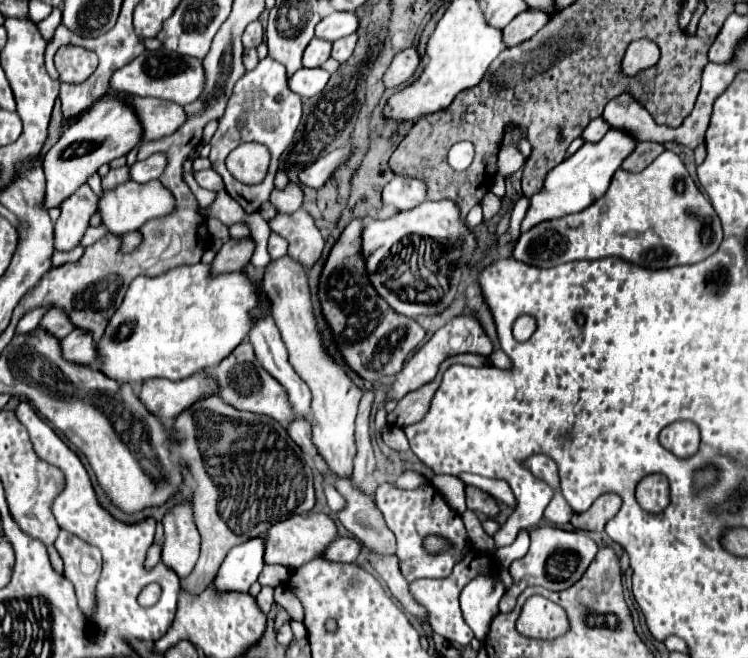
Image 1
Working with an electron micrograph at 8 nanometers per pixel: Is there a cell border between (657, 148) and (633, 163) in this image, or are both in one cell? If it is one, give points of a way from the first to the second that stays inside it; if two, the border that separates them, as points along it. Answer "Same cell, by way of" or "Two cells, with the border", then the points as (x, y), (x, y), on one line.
Same cell, by way of (645, 156)

